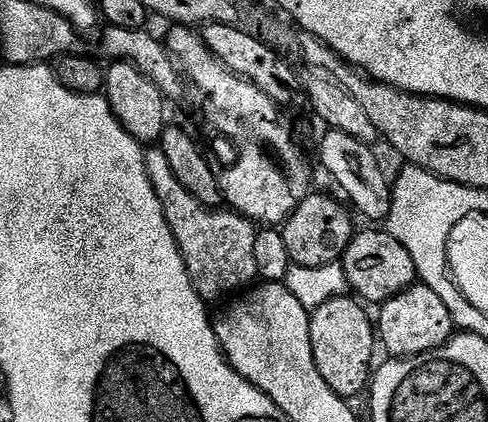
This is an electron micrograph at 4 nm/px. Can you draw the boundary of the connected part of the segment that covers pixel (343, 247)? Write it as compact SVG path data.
M306 195L304 201L296 205L296 209L280 227L291 264L308 269L333 268L333 263L335 266L341 260L355 237L356 226L354 227L353 218L355 216L351 208L346 205L341 207L330 195Z

